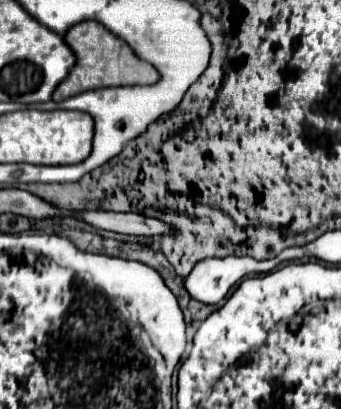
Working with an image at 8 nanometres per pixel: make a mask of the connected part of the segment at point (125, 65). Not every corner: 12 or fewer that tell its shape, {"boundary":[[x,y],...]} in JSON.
{"boundary":[[97,21],[65,33],[75,65],[63,101],[89,89],[151,85],[153,65]]}

